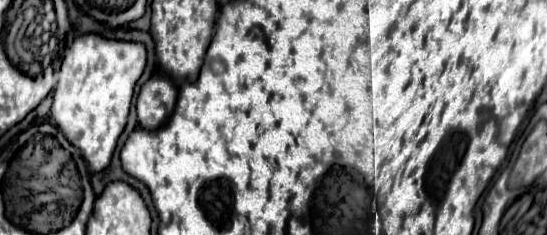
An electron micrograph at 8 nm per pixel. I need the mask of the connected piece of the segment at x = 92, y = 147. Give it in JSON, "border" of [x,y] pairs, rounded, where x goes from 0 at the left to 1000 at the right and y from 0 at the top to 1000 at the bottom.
{"border":[[[148,145],[122,213],[108,349],[97,383],[93,502],[112,562],[152,647],[152,672],[170,732],[185,732],[199,706],[203,664],[221,579],[243,417],[243,374],[265,289],[265,196],[258,179],[199,170],[181,145]]]}

